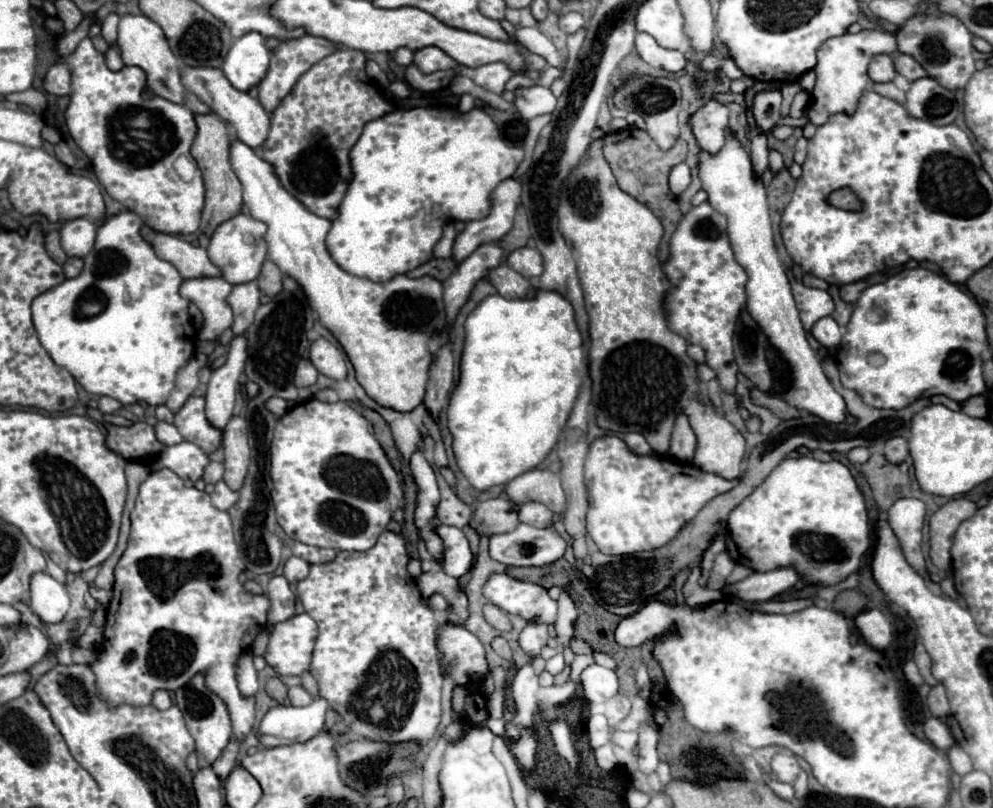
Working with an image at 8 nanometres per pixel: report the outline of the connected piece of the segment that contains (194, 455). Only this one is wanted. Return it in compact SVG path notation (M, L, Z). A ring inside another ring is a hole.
M181 442L175 446L167 446L165 452L157 458L157 468L169 468L183 480L199 480L205 466L209 464L209 456L191 442Z

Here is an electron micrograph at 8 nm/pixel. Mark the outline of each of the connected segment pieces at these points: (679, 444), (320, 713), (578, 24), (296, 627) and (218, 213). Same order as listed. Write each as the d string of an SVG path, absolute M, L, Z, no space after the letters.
M679 414L675 420L675 426L673 426L673 434L671 434L669 454L681 462L691 462L693 454L695 454L695 446L697 446L695 432L687 424L687 416Z
M323 698L309 706L277 706L271 708L259 724L259 740L267 748L305 742L325 728L325 712L329 704Z
M567 12L565 16L559 18L559 28L561 28L563 32L567 32L567 34L573 34L573 32L577 32L577 30L583 28L583 26L585 26L585 20L583 20L583 16L577 14L577 12Z
M309 614L293 616L273 626L269 646L263 658L269 666L275 668L277 674L299 676L309 670L315 638L317 624Z
M215 114L197 116L197 136L191 146L191 154L197 160L205 180L205 206L201 214L199 232L203 232L207 238L215 232L217 224L223 224L225 220L229 220L229 216L237 216L237 212L241 212L241 182L231 170L229 144L231 144L229 128L219 116Z

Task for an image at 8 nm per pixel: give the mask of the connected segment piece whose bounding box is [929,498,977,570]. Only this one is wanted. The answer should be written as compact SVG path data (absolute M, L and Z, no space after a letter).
M957 498L941 506L931 518L929 518L929 534L931 534L931 560L939 570L951 568L951 554L949 546L951 540L959 528L959 524L975 514L977 506L975 502L967 498Z

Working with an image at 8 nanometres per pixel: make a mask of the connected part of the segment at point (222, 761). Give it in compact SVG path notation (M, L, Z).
M231 738L229 746L227 746L227 748L223 750L223 754L213 762L213 770L215 770L215 774L217 774L221 780L225 780L225 778L231 774L235 762L237 762L237 754L239 754L239 744L237 744L235 738Z

